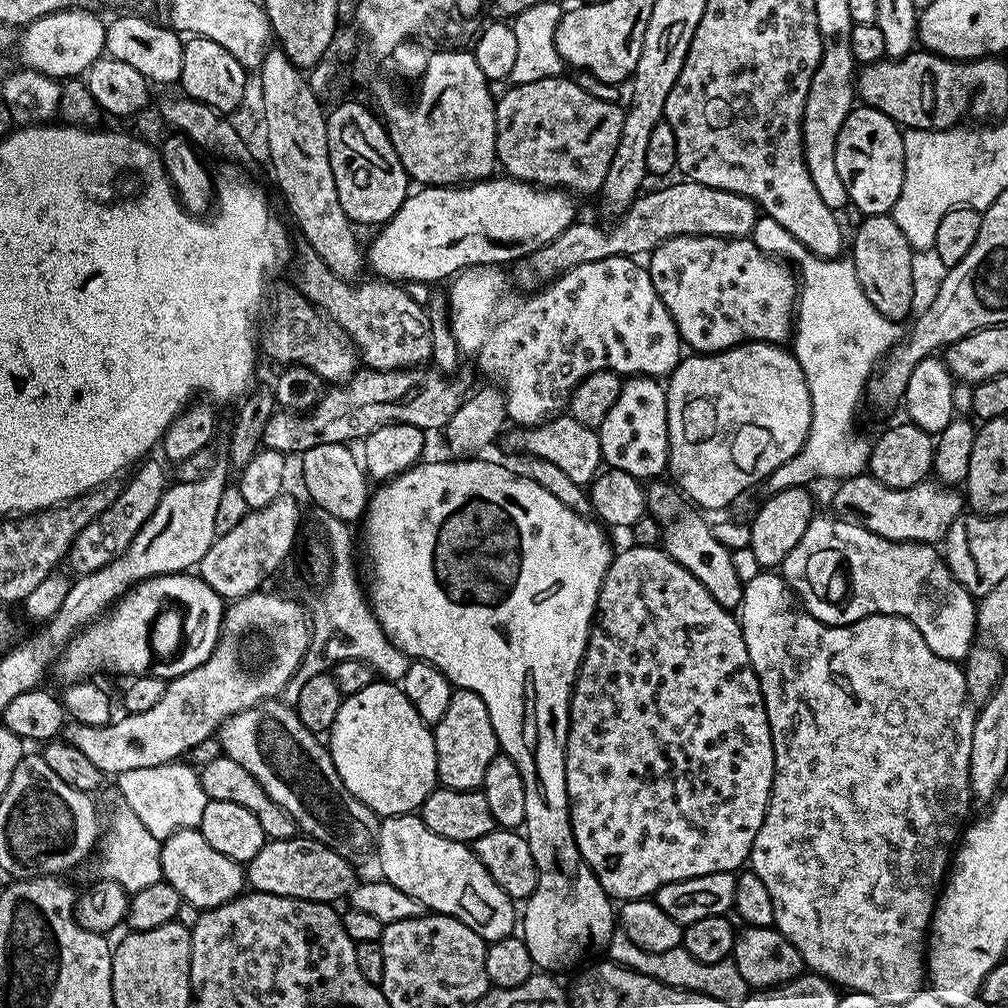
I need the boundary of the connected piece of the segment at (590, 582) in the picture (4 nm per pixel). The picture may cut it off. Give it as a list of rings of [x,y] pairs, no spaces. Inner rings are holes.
[[[449,458],[450,460],[432,460],[421,462],[408,468],[405,472],[399,472],[397,476],[393,476],[391,480],[381,483],[380,488],[371,493],[368,498],[368,505],[362,517],[362,525],[364,524],[364,556],[368,559],[368,586],[366,582],[366,599],[376,616],[376,621],[382,626],[382,630],[386,634],[386,638],[390,638],[390,642],[394,642],[394,646],[398,646],[398,650],[402,650],[412,660],[425,660],[430,662],[430,666],[434,666],[442,674],[446,674],[446,678],[452,683],[453,689],[465,688],[474,694],[478,694],[482,698],[482,702],[486,702],[486,710],[490,710],[490,722],[494,726],[494,734],[496,735],[496,742],[499,751],[512,759],[514,766],[518,766],[518,774],[522,774],[522,786],[526,786],[526,818],[522,825],[523,835],[528,837],[528,845],[530,846],[530,854],[534,854],[534,866],[538,870],[538,886],[534,890],[534,894],[530,894],[528,899],[522,904],[522,939],[526,950],[530,950],[530,958],[533,965],[537,969],[543,970],[548,974],[557,974],[563,968],[572,968],[575,964],[583,965],[591,952],[607,949],[608,943],[611,942],[611,936],[614,931],[614,904],[609,896],[602,890],[602,886],[598,882],[598,878],[590,870],[590,866],[582,858],[582,854],[578,850],[578,842],[574,842],[574,830],[572,829],[572,819],[568,813],[568,795],[566,794],[566,766],[564,765],[564,751],[568,745],[568,711],[570,710],[570,702],[572,701],[572,688],[576,685],[576,675],[580,669],[580,663],[584,657],[584,651],[588,645],[588,635],[592,629],[592,617],[596,615],[596,603],[598,602],[598,594],[600,587],[604,581],[606,570],[612,564],[614,555],[614,548],[608,545],[608,540],[604,537],[605,529],[601,527],[595,519],[579,516],[574,514],[574,510],[570,510],[570,506],[562,506],[562,502],[558,502],[558,498],[554,498],[554,494],[550,494],[550,490],[542,490],[542,486],[538,486],[538,482],[531,480],[529,476],[521,474],[519,471],[511,472],[508,468],[503,468],[500,464],[495,464],[492,460],[480,460],[482,458]]]

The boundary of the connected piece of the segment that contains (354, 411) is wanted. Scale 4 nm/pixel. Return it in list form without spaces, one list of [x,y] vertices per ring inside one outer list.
[[[428,366],[395,368],[393,372],[357,371],[356,375],[344,383],[329,387],[321,395],[318,403],[306,412],[276,410],[266,422],[262,441],[263,447],[278,450],[285,454],[291,454],[291,452],[301,454],[310,450],[311,447],[321,446],[323,443],[348,444],[353,442],[352,440],[363,441],[364,437],[374,430],[378,430],[378,426],[386,426],[387,424],[409,424],[425,430],[443,429],[445,424],[450,422],[451,416],[458,410],[462,401],[459,386],[451,384],[448,380],[451,379],[445,373],[433,370]]]

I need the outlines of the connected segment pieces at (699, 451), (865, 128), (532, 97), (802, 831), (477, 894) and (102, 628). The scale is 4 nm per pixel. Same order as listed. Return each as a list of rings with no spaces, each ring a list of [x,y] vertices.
[[[754,340],[751,342],[745,342],[743,344],[735,344],[732,348],[728,348],[725,352],[713,352],[711,354],[688,354],[681,359],[680,363],[677,364],[676,369],[670,373],[666,380],[666,391],[668,394],[668,472],[670,473],[671,479],[674,481],[675,487],[679,489],[681,493],[697,509],[705,510],[704,508],[709,508],[710,511],[716,512],[719,508],[728,508],[740,495],[743,494],[747,488],[752,488],[759,485],[761,482],[768,479],[768,475],[774,470],[778,470],[778,466],[782,466],[790,458],[794,458],[802,450],[802,446],[806,442],[808,437],[808,431],[810,430],[810,418],[812,417],[812,399],[810,398],[810,390],[806,386],[806,378],[804,377],[804,371],[800,365],[799,360],[796,359],[795,355],[791,351],[787,352],[787,347],[781,346],[779,344],[768,344],[765,340]]]
[[[853,107],[846,122],[842,122],[834,162],[838,166],[842,186],[846,186],[846,194],[851,207],[853,209],[856,207],[861,217],[889,215],[894,202],[898,202],[898,194],[902,194],[902,182],[904,181],[904,132],[901,125],[891,120],[886,114],[882,114],[877,108]]]
[[[558,75],[554,77],[542,78],[541,81],[536,82],[526,82],[525,84],[513,84],[508,88],[509,92],[499,93],[498,99],[496,100],[496,158],[499,167],[503,169],[507,175],[511,176],[514,180],[526,180],[537,186],[543,186],[546,188],[554,188],[557,190],[563,190],[569,194],[577,194],[576,192],[581,192],[582,195],[588,196],[591,194],[599,193],[600,187],[604,184],[604,179],[606,178],[606,170],[610,170],[610,158],[614,158],[614,150],[618,150],[618,138],[622,134],[622,122],[624,121],[625,109],[621,107],[619,103],[612,103],[610,101],[603,101],[602,98],[596,98],[593,94],[588,93],[586,90],[580,86],[575,79],[570,78],[570,80],[564,80],[563,75]]]
[[[762,570],[750,581],[744,582],[744,593],[742,594],[742,602],[738,609],[742,638],[746,642],[746,650],[750,654],[750,662],[754,666],[756,677],[760,683],[762,698],[766,706],[766,714],[770,722],[772,745],[774,746],[772,797],[768,800],[768,812],[764,815],[762,826],[758,830],[758,838],[754,838],[754,846],[752,847],[752,855],[750,857],[750,868],[751,871],[758,874],[758,878],[762,878],[762,883],[766,886],[766,890],[770,890],[770,902],[774,902],[774,918],[776,919],[774,927],[795,946],[798,954],[802,954],[805,965],[807,965],[815,975],[832,981],[833,984],[839,986],[841,989],[850,992],[870,994],[870,998],[878,998],[881,1006],[888,1006],[888,1004],[903,1006],[907,1000],[914,998],[914,994],[918,994],[925,987],[926,941],[932,923],[932,911],[936,909],[936,901],[942,891],[942,885],[949,875],[950,861],[954,856],[954,845],[961,839],[962,829],[969,819],[968,811],[974,807],[972,787],[970,786],[970,742],[974,738],[976,712],[974,711],[972,701],[968,699],[963,667],[961,667],[957,661],[947,660],[938,654],[934,654],[934,650],[930,650],[930,646],[926,646],[926,638],[922,638],[920,631],[906,618],[902,618],[901,616],[867,616],[853,624],[824,624],[818,618],[814,618],[809,614],[802,606],[798,596],[796,600],[796,596],[792,592],[795,592],[793,585],[789,584],[783,575],[777,574],[772,570]]]
[[[419,815],[383,817],[376,829],[374,856],[377,861],[380,859],[379,875],[422,902],[429,913],[466,922],[486,942],[504,940],[517,931],[517,905],[490,878],[490,870],[482,866],[475,851],[462,842],[434,834]]]
[[[175,572],[169,576],[151,576],[132,585],[103,618],[97,619],[91,626],[68,641],[68,647],[60,653],[54,664],[54,672],[64,682],[77,682],[95,677],[99,668],[109,668],[112,672],[140,674],[145,671],[144,663],[151,658],[152,652],[160,656],[160,665],[154,668],[155,675],[165,678],[181,676],[194,666],[202,666],[214,650],[220,637],[220,623],[224,620],[226,601],[219,596],[199,575]]]

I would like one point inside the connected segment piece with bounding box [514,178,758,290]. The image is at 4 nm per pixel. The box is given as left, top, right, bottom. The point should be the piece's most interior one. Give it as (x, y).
(688, 209)

